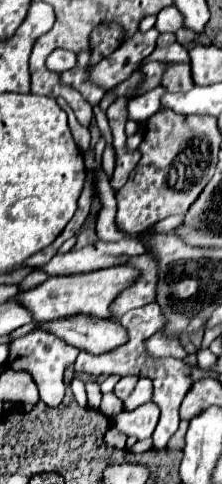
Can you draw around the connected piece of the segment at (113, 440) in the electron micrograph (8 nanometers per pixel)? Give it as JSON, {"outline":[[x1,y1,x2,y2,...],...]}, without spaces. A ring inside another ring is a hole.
{"outline":[[111,427,107,433,105,433,105,441,109,447,119,447,119,449,125,449,125,441,127,437,123,433,119,433,115,427]]}

